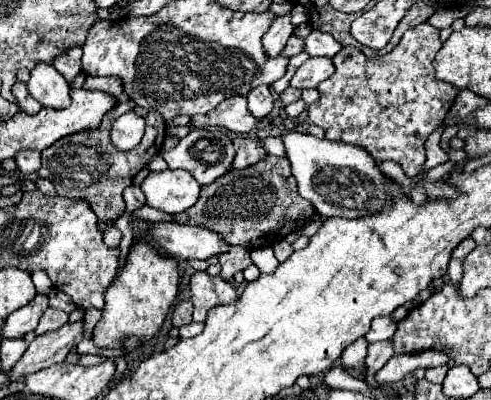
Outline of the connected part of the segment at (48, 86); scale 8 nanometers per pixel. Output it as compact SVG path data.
M37 63L35 69L31 71L31 79L27 87L31 97L37 99L43 107L65 109L71 103L69 83L53 65Z

